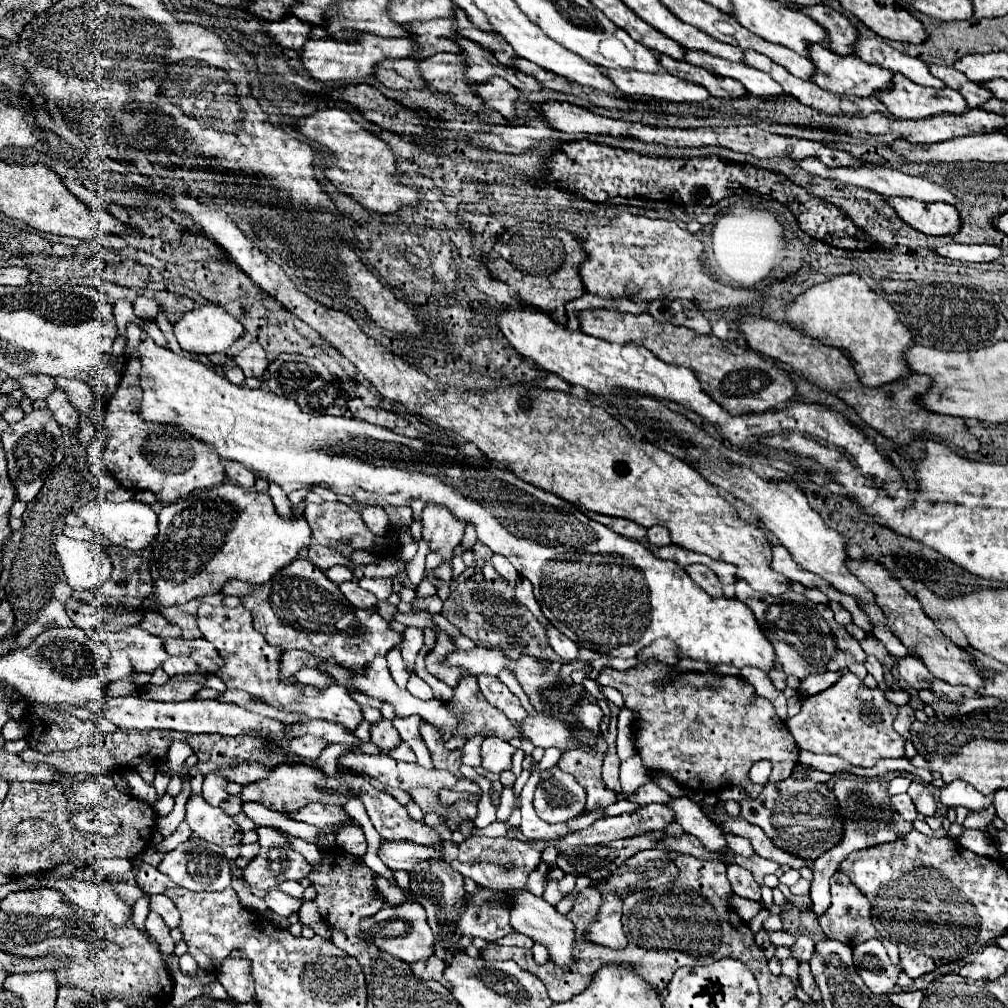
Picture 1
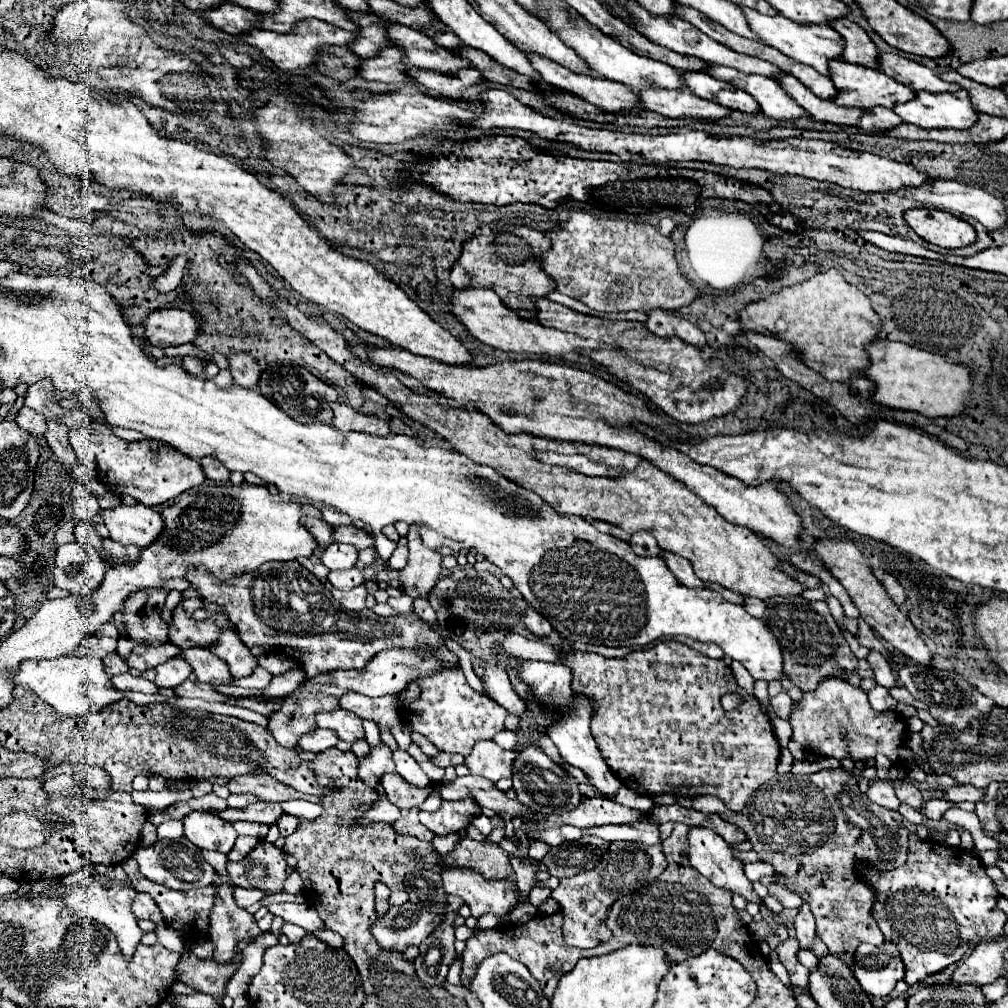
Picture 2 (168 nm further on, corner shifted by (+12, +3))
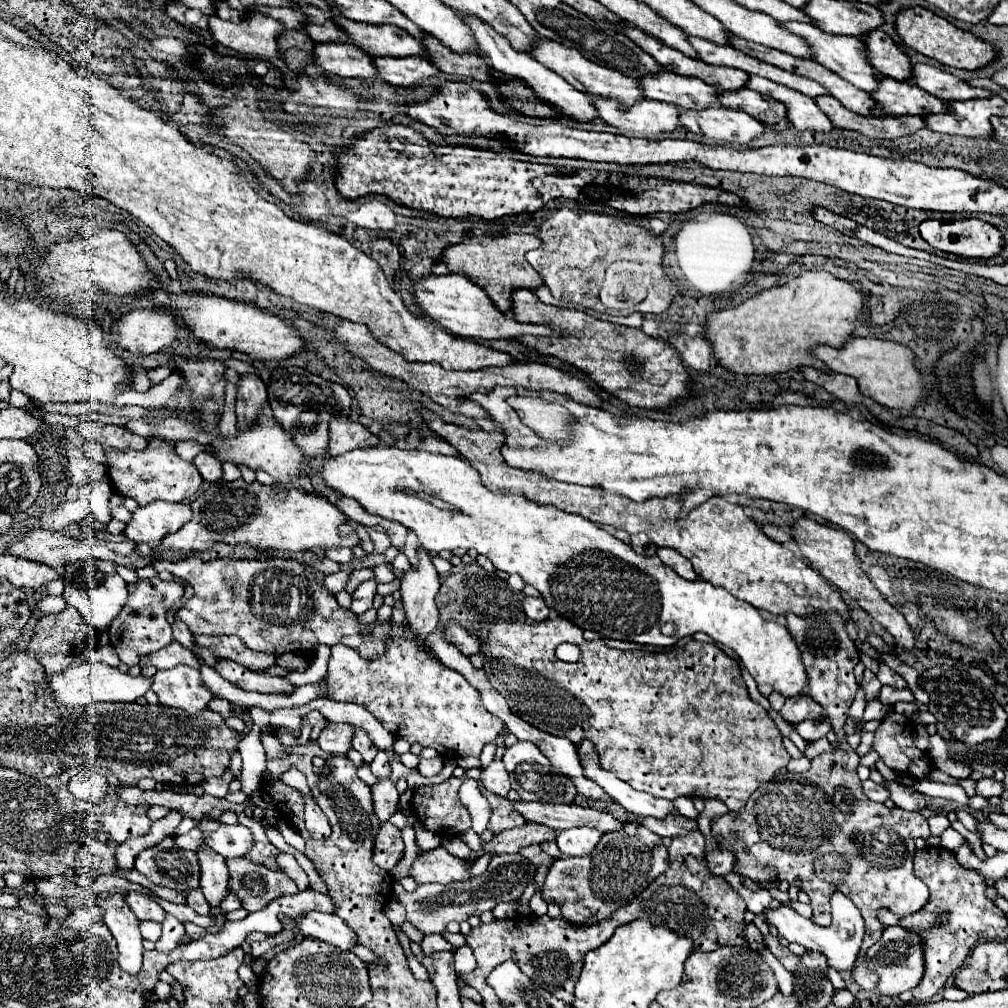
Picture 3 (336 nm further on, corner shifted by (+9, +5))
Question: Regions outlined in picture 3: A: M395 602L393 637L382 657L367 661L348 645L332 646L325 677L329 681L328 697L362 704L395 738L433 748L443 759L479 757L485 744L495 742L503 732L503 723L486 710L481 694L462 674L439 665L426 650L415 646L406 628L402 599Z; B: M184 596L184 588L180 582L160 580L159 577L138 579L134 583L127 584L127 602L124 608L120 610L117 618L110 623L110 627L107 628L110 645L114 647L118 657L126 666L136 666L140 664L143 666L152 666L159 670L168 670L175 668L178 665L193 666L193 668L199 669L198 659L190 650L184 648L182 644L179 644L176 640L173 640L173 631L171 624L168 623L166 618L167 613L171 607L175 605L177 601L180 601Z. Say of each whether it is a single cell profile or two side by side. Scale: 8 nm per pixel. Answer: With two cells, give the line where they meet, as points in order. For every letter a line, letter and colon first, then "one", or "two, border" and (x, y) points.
A: one
B: two, border (173, 641), (156, 651), (142, 655), (138, 660), (139, 663)

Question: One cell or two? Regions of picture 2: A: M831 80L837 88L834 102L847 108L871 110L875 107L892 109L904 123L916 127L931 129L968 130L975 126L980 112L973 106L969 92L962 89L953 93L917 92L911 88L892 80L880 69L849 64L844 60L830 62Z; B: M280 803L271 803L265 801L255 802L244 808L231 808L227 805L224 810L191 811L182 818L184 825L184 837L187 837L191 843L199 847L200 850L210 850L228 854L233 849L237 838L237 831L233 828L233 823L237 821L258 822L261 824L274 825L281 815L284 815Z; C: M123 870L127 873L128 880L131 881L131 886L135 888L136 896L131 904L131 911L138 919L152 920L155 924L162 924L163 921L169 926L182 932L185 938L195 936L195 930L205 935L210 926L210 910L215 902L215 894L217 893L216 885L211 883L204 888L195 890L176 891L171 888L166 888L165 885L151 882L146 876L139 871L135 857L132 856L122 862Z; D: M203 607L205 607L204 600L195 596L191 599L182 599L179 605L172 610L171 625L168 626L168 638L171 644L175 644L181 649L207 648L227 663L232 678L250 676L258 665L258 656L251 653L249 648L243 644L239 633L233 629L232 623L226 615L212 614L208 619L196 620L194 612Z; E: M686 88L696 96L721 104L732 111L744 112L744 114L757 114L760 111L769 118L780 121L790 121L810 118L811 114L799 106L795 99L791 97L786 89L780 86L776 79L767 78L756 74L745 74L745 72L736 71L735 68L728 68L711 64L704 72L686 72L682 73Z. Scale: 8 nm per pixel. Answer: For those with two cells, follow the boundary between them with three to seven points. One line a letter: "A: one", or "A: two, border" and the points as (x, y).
A: two, border (916, 93), (912, 99), (897, 103), (891, 108)
B: two, border (209, 812), (213, 812), (232, 823)
C: two, border (136, 893), (139, 891), (147, 893), (154, 900), (164, 920)
D: two, border (232, 628), (224, 628), (219, 633), (215, 643), (207, 648)
E: two, border (707, 73), (746, 91), (759, 105), (760, 110)

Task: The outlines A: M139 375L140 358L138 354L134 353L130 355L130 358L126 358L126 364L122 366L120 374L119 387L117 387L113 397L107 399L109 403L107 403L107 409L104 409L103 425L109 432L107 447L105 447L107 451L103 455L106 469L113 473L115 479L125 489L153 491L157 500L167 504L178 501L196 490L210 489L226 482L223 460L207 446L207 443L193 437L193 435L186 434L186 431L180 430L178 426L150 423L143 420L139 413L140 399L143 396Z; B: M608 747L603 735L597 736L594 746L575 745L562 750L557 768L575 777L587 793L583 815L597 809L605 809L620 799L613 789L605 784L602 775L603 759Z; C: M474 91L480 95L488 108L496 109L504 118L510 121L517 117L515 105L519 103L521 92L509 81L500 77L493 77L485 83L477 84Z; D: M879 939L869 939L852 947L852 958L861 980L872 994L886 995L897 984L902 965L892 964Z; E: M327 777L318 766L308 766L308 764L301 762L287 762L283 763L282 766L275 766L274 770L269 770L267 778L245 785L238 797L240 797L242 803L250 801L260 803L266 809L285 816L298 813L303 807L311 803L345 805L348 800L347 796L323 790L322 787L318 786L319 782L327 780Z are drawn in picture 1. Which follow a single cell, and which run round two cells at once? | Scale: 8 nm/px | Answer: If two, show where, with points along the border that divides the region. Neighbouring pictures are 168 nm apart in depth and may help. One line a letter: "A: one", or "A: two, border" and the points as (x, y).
A: one
B: one
C: one
D: one
E: one

